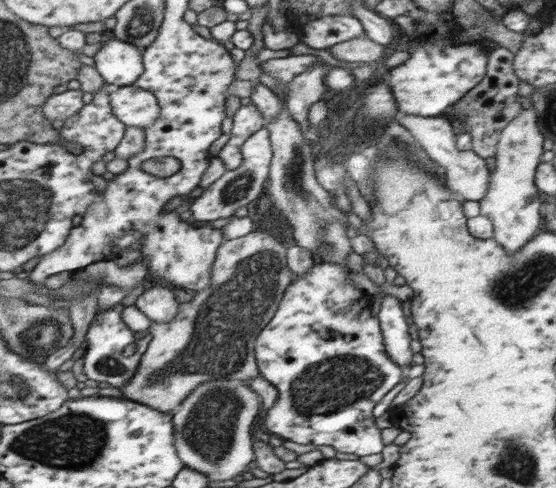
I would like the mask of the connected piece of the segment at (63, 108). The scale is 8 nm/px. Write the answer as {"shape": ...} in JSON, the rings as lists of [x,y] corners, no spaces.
{"shape":[[[81,89],[69,90],[51,95],[43,103],[44,116],[51,122],[61,120],[65,124],[68,119],[79,115],[80,110],[84,107],[81,97],[84,92]]]}

